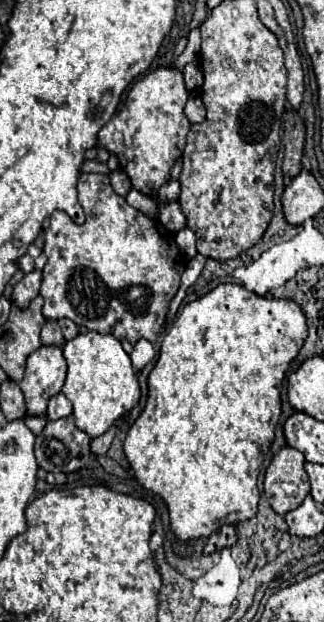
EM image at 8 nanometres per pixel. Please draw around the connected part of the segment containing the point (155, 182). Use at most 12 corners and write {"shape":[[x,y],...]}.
{"shape":[[149,71],[97,134],[123,148],[133,189],[171,233],[187,219],[159,187],[185,147],[183,73]]}

